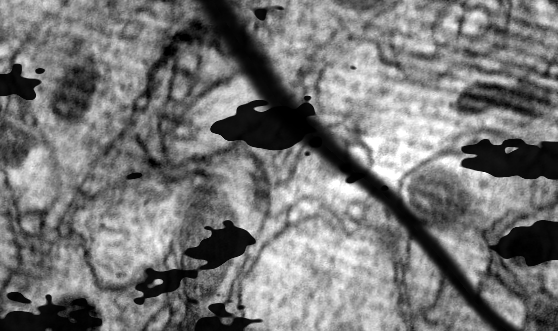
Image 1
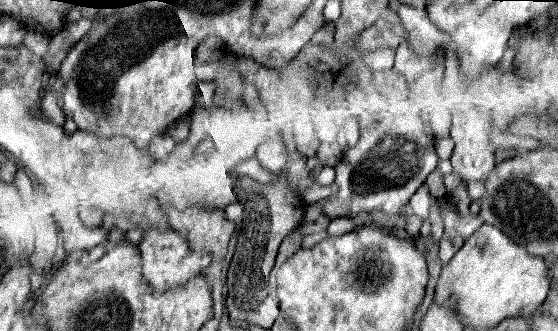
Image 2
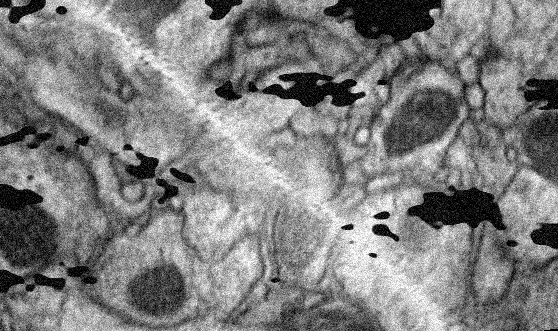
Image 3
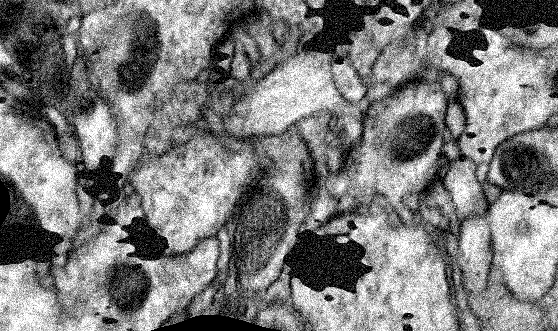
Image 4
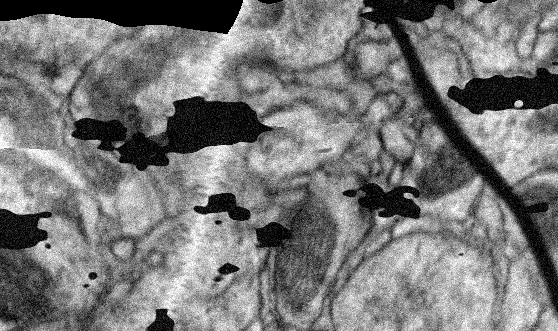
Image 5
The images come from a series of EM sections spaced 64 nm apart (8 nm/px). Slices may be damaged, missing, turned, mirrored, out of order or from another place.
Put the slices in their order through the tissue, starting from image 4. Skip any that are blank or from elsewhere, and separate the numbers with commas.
4, 1, 5, 3, 2

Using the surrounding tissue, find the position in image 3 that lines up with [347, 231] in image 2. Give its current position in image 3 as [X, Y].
[387, 188]

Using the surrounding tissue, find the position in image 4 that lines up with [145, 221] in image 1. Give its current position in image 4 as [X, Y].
[202, 190]

